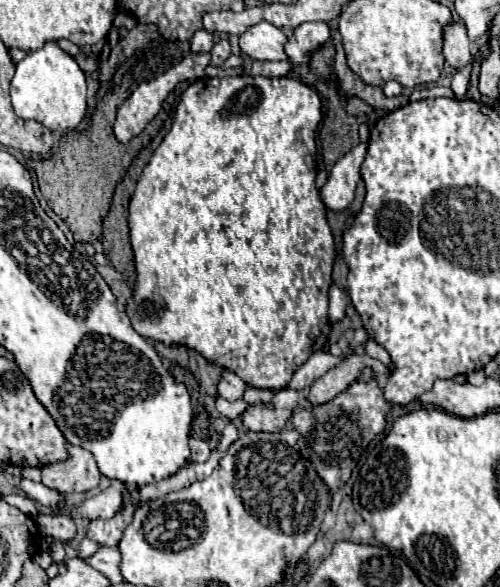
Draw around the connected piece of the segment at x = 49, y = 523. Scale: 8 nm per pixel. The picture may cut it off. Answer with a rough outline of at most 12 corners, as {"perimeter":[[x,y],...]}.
{"perimeter":[[70,516],[36,518],[40,534],[70,542],[76,524]]}

